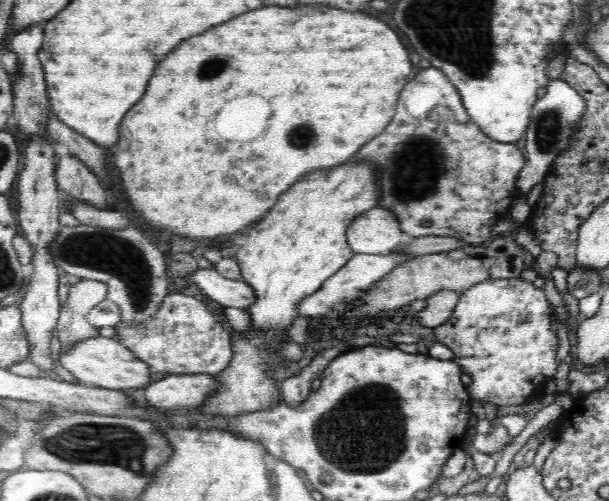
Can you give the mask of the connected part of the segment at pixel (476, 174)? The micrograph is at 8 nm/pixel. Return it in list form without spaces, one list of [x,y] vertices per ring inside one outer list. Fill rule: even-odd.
[[[438,68],[420,72],[404,86],[398,108],[388,130],[364,144],[356,162],[374,162],[380,186],[378,207],[390,210],[398,219],[402,232],[413,237],[443,236],[480,245],[490,238],[492,226],[508,216],[512,201],[521,195],[517,180],[527,159],[516,143],[492,140],[470,118],[457,88]]]

